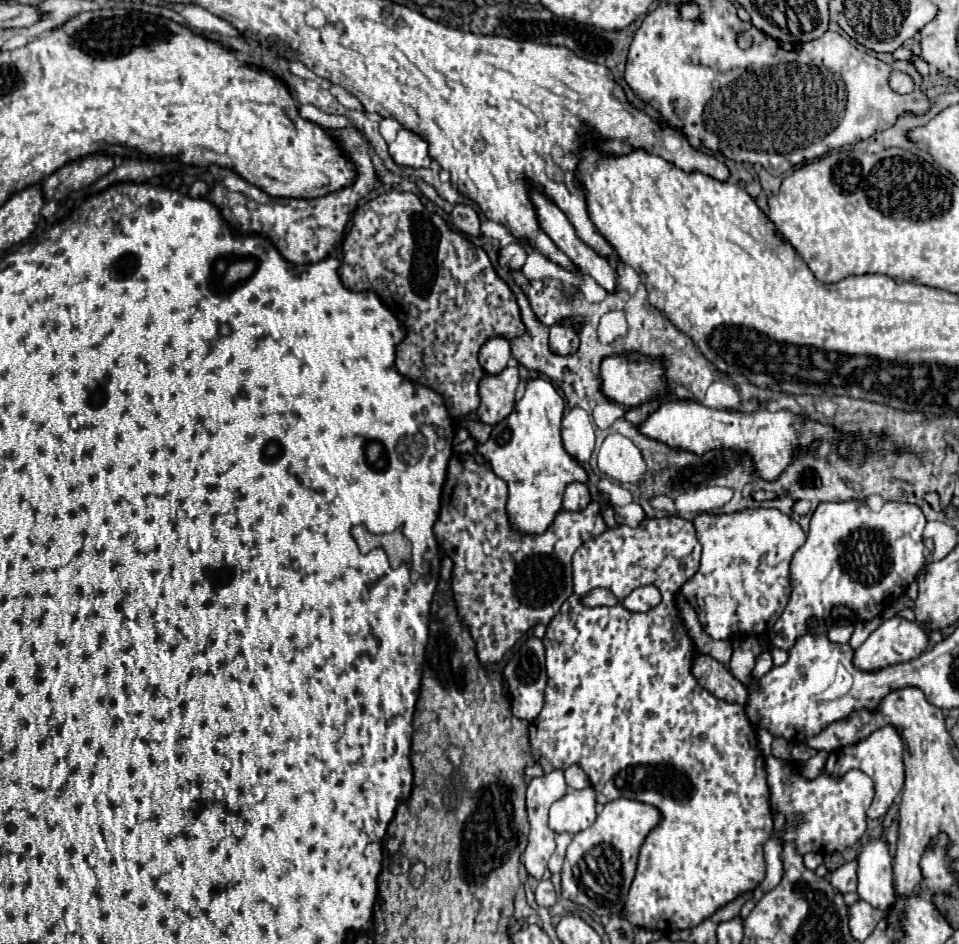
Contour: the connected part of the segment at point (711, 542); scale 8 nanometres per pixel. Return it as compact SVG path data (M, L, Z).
M752 508L734 514L698 514L694 518L694 526L702 544L702 560L696 576L682 586L682 594L698 612L700 624L712 638L724 640L728 640L732 634L766 634L788 604L790 560L806 542L806 534L790 516L774 508Z

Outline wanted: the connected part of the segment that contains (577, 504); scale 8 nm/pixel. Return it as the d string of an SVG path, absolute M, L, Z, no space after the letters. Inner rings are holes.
M570 484L564 492L564 504L562 508L568 512L580 512L590 504L590 490L588 484Z

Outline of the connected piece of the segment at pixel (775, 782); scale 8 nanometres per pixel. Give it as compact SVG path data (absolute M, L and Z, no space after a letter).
M774 756L766 758L766 772L772 804L786 816L786 830L780 834L780 840L796 842L800 854L842 852L866 832L866 810L874 796L874 784L864 772L850 770L840 780L826 774L820 774L816 780L806 780L794 762L782 762Z

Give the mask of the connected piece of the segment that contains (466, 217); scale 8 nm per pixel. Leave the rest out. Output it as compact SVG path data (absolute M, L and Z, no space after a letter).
M456 204L454 210L452 210L452 214L450 214L450 218L452 218L454 226L456 226L460 232L464 232L464 234L468 234L468 236L474 236L474 238L482 236L482 232L480 232L480 220L478 220L478 214L474 212L472 206Z

